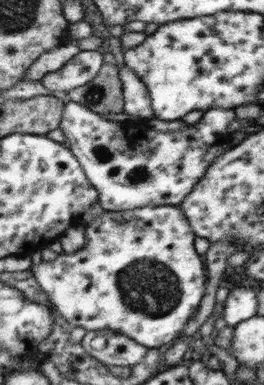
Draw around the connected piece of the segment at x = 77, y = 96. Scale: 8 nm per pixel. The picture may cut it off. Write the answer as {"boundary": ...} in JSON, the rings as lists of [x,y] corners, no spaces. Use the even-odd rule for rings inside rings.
{"boundary":[[[105,64],[95,79],[89,84],[73,88],[67,92],[70,97],[67,102],[77,102],[92,109],[93,112],[102,114],[121,114],[124,100],[122,82],[116,66]]]}

